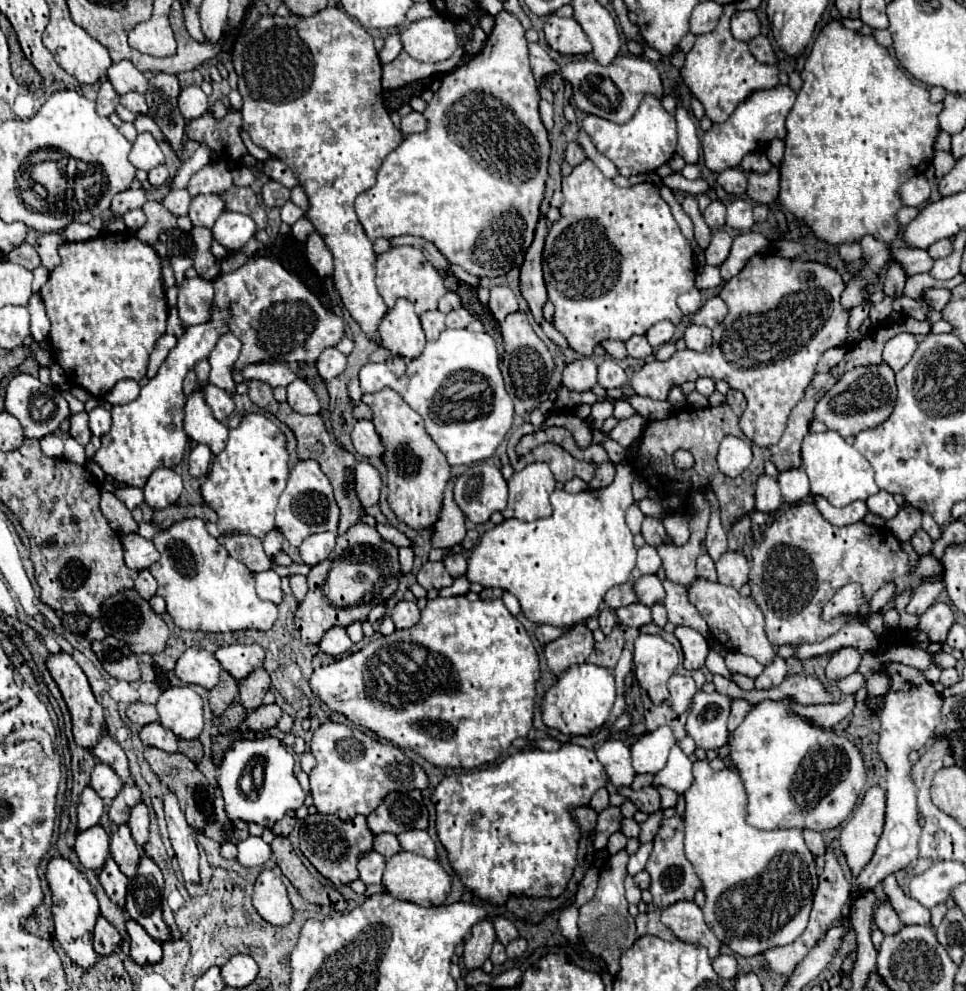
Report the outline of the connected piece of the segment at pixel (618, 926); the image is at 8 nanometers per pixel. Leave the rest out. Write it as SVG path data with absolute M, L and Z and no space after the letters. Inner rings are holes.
M626 849L618 851L616 855L610 855L610 859L606 861L606 869L600 871L598 889L596 889L594 897L586 905L580 907L580 919L578 919L580 937L582 937L584 945L588 947L590 953L596 953L606 961L608 971L612 975L616 975L620 971L620 955L638 939L634 917L630 917L628 901L624 897L626 863L628 863Z

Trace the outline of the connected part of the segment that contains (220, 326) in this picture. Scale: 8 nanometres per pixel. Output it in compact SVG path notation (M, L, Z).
M212 307L210 323L188 327L186 333L178 339L178 345L170 351L170 355L162 363L156 377L142 387L140 397L134 399L132 403L114 405L110 409L112 429L106 435L102 435L102 447L88 461L98 463L104 469L104 473L112 475L118 483L128 487L144 487L152 471L160 467L168 469L176 467L182 461L184 449L188 445L188 435L184 431L184 405L186 405L183 393L184 377L190 369L194 369L196 361L210 355L218 337L228 331L228 321L230 311Z

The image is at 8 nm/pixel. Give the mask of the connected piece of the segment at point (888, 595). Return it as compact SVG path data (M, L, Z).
M888 583L884 587L880 588L872 597L870 601L870 614L867 621L870 620L871 615L875 612L882 611L885 606L893 599L895 592L894 583Z

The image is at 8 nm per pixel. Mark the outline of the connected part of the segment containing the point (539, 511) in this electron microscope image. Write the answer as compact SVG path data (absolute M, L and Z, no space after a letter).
M530 463L522 471L514 473L508 481L508 507L502 511L506 519L534 521L550 517L550 493L554 491L554 475L546 463Z

